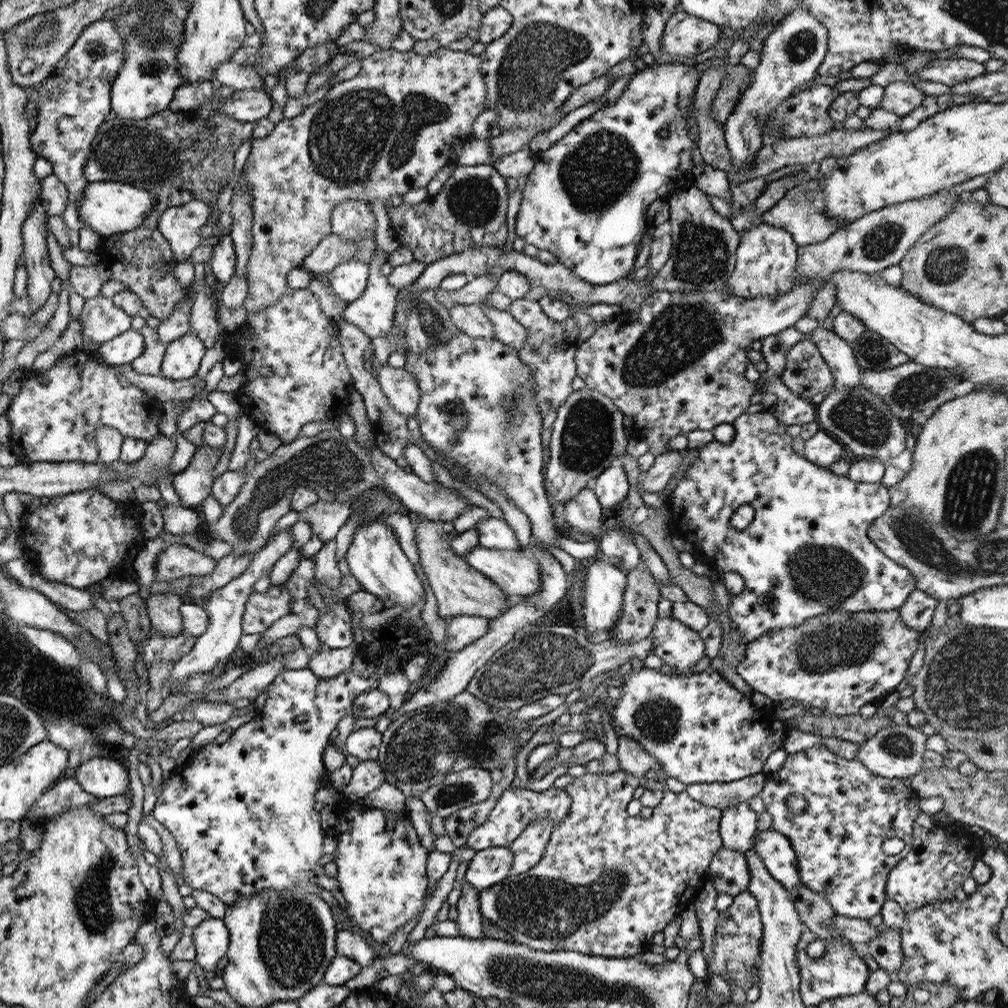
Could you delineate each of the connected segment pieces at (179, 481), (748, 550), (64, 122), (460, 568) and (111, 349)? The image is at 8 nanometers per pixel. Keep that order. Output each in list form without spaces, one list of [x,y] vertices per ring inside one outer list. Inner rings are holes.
[[[202,444],[193,452],[188,465],[172,475],[173,489],[184,507],[197,506],[209,496],[214,480],[211,471],[215,469],[221,452]]]
[[[757,412],[753,414],[743,413],[737,416],[731,426],[734,429],[732,439],[727,443],[715,441],[708,442],[699,451],[697,457],[692,460],[690,467],[677,481],[672,493],[667,500],[668,512],[670,513],[669,523],[671,524],[674,534],[679,541],[685,540],[696,551],[705,565],[710,568],[719,568],[719,574],[716,579],[721,580],[725,572],[735,572],[739,574],[743,580],[743,589],[737,594],[729,593],[729,606],[727,613],[729,619],[743,630],[746,641],[755,640],[771,630],[781,630],[781,628],[795,628],[801,622],[805,622],[807,618],[825,614],[829,610],[835,610],[839,613],[852,614],[853,612],[867,612],[867,610],[875,610],[875,612],[889,612],[889,610],[898,610],[905,602],[907,595],[916,589],[915,576],[906,568],[895,564],[891,559],[887,558],[867,537],[867,528],[873,524],[875,518],[879,518],[887,507],[890,506],[890,497],[887,487],[881,482],[867,483],[855,482],[847,478],[847,475],[837,476],[829,467],[822,467],[805,460],[805,458],[793,453],[791,440],[792,438],[785,432],[785,424],[777,422],[771,414],[767,412]],[[749,505],[754,510],[753,520],[747,528],[743,530],[735,530],[729,524],[731,513],[737,506]]]
[[[102,18],[85,25],[75,42],[58,60],[49,78],[43,79],[38,90],[37,123],[29,134],[29,148],[36,157],[51,161],[53,175],[65,185],[68,198],[81,200],[87,181],[83,167],[98,126],[109,110],[111,83],[125,57],[123,36],[115,28],[115,20]]]
[[[424,520],[414,530],[418,560],[436,603],[436,614],[442,620],[451,616],[481,616],[493,619],[505,612],[507,596],[501,587],[483,573],[471,568],[465,560],[449,548],[449,537],[439,529],[440,523]]]
[[[135,329],[126,330],[100,345],[93,356],[111,366],[130,364],[144,350],[143,336]]]

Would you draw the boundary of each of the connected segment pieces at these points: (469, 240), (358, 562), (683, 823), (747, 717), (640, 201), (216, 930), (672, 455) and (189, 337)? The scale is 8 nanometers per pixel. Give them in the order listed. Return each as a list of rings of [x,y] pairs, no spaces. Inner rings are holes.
[[[491,164],[456,165],[452,174],[435,195],[428,196],[416,206],[411,206],[404,201],[396,208],[387,209],[386,212],[392,230],[401,230],[401,234],[396,236],[400,246],[406,247],[413,254],[415,260],[427,265],[445,256],[458,254],[467,248],[476,248],[477,246],[502,247],[507,240],[505,225],[507,198],[505,178]]]
[[[375,519],[355,528],[351,533],[351,541],[347,545],[344,558],[352,574],[354,587],[371,593],[377,598],[388,598],[393,605],[404,605],[407,608],[413,608],[413,605],[421,599],[424,591],[422,584],[399,547],[393,529],[387,523]]]
[[[621,771],[614,774],[584,774],[573,778],[571,784],[563,788],[571,797],[571,806],[564,820],[550,833],[550,838],[545,845],[543,855],[533,868],[523,874],[508,874],[501,882],[493,884],[485,890],[478,891],[478,908],[482,918],[496,923],[501,930],[511,936],[515,943],[524,944],[531,950],[541,950],[541,952],[553,951],[573,951],[586,955],[602,956],[605,958],[631,958],[637,957],[650,946],[650,940],[655,932],[662,932],[663,928],[679,917],[680,912],[687,908],[688,903],[693,901],[697,893],[697,888],[705,877],[705,872],[711,858],[715,852],[719,852],[722,841],[719,835],[719,818],[721,811],[713,806],[705,806],[697,800],[691,799],[687,794],[680,792],[664,791],[659,804],[652,810],[651,816],[641,818],[639,816],[629,816],[625,807],[632,799],[634,789],[639,786],[640,781],[633,775]]]
[[[710,666],[698,673],[691,673],[689,676],[667,675],[659,671],[659,669],[651,669],[641,667],[639,670],[629,671],[623,684],[620,686],[621,696],[614,704],[611,710],[611,717],[613,718],[614,729],[623,731],[623,736],[627,739],[633,740],[639,744],[640,748],[650,756],[655,758],[655,761],[660,765],[661,770],[668,778],[679,780],[683,784],[707,784],[711,782],[733,782],[747,776],[752,776],[762,772],[763,765],[767,757],[775,750],[781,749],[784,739],[788,736],[790,729],[787,728],[784,720],[784,714],[771,715],[763,708],[754,708],[748,695],[741,694],[737,689],[732,688],[723,677],[713,670]]]
[[[653,63],[636,70],[613,102],[604,103],[546,150],[533,153],[535,164],[521,189],[516,236],[538,250],[549,251],[557,263],[593,286],[600,287],[628,277],[638,255],[641,237],[648,229],[645,217],[648,206],[653,200],[667,199],[673,193],[694,186],[691,150],[696,144],[689,138],[687,126],[667,134],[667,138],[659,138],[659,132],[655,130],[661,130],[671,120],[687,122],[687,110],[694,98],[699,76],[700,68],[681,63]]]
[[[210,916],[190,930],[194,944],[194,962],[206,971],[215,971],[217,960],[224,956],[228,945],[228,930],[219,918]]]
[[[687,449],[667,452],[665,454],[656,455],[653,464],[643,472],[643,477],[639,479],[641,482],[641,490],[643,492],[659,493],[665,488],[672,475],[677,471],[679,464],[687,453]]]
[[[187,332],[180,338],[177,338],[177,340],[169,342],[163,356],[161,368],[159,368],[159,376],[162,381],[167,378],[169,380],[187,380],[199,368],[200,360],[205,351],[203,344],[191,332]]]

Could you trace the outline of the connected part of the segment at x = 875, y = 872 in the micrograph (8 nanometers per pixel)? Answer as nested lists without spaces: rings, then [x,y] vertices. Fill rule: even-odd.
[[[821,744],[787,754],[773,779],[772,782],[767,778],[758,795],[764,804],[764,811],[771,817],[770,829],[785,836],[794,852],[799,883],[821,894],[835,915],[869,920],[871,916],[879,914],[885,902],[887,873],[899,860],[905,858],[912,847],[912,825],[920,813],[917,807],[918,795],[909,790],[901,779],[885,779],[872,774],[854,759],[844,760]],[[791,795],[803,796],[805,799],[806,806],[802,812],[793,814],[787,809],[786,798]],[[891,837],[901,839],[905,846],[897,855],[887,856],[881,850],[881,844]]]

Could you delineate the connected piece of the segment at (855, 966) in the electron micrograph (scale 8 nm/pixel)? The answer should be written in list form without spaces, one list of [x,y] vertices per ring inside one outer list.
[[[803,928],[799,934],[797,950],[795,950],[795,959],[799,967],[799,995],[801,1003],[806,1006],[817,1006],[822,1000],[833,999],[839,996],[851,996],[863,992],[866,986],[868,975],[870,974],[867,964],[863,961],[853,947],[847,945],[841,939],[825,939],[824,953],[817,959],[810,959],[805,948],[809,942],[813,942],[816,936]]]

